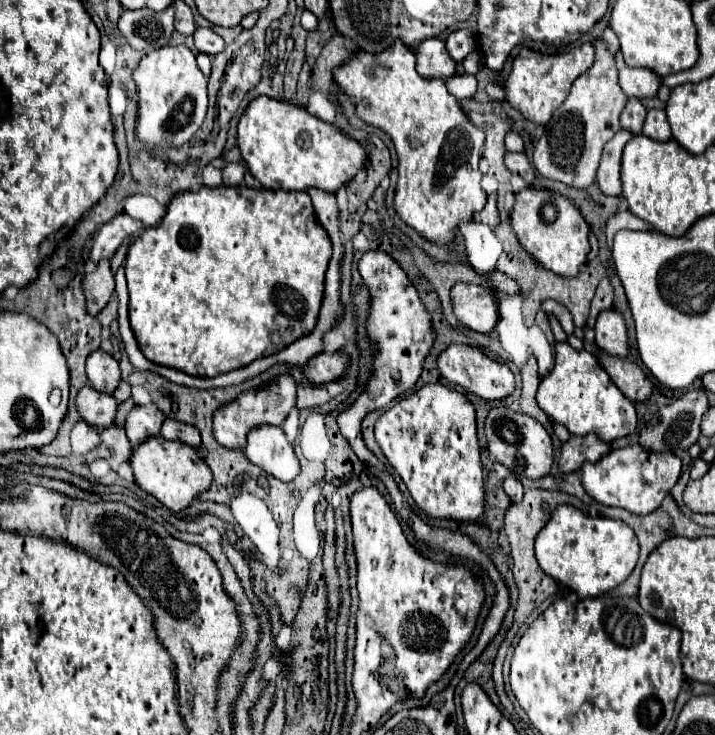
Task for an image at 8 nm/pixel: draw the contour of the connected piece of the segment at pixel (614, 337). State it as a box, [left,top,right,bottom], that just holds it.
[595,309,629,357]

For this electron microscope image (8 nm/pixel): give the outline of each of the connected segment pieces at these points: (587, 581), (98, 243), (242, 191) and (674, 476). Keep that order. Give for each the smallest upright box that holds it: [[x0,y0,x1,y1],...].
[[535,505,639,597],[85,213,143,265],[125,185,331,377],[581,445,681,515]]

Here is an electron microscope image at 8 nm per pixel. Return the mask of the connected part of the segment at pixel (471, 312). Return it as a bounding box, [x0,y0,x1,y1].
[451,283,497,333]

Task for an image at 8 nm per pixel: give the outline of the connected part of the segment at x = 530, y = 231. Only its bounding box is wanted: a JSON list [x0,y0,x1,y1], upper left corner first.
[511,187,591,277]

